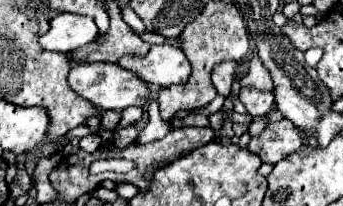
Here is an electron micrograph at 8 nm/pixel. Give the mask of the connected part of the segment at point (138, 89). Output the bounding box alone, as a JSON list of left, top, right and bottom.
[67,62,149,110]

